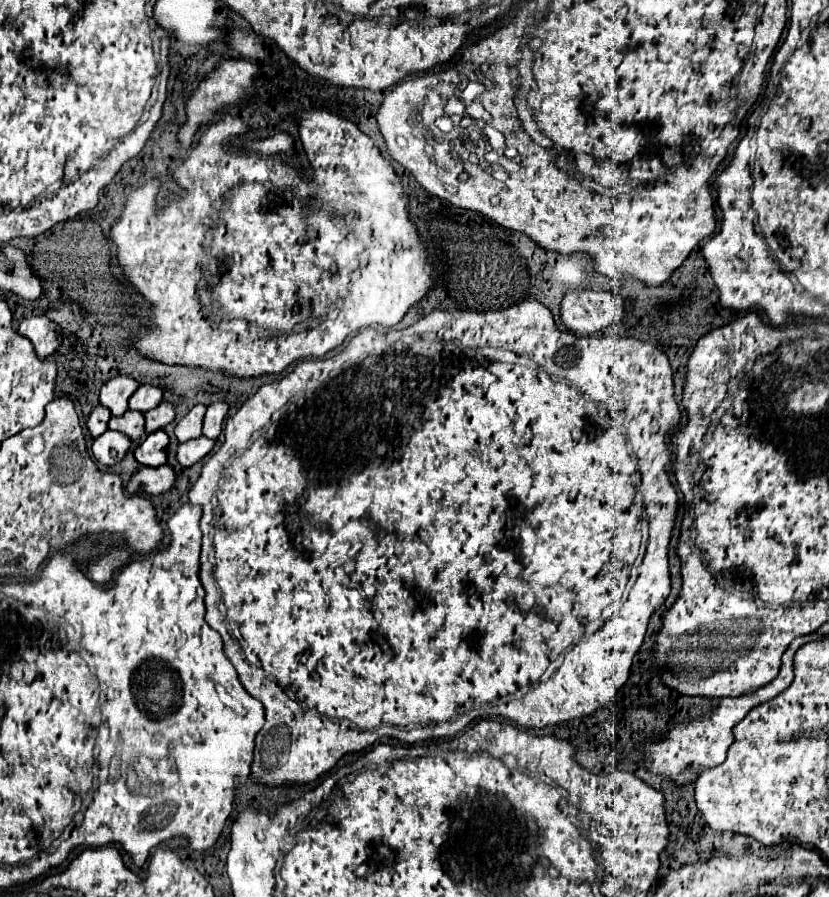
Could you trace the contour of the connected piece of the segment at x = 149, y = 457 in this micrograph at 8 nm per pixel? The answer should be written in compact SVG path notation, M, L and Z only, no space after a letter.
M164 430L152 432L138 444L138 448L134 450L134 458L144 466L158 468L158 466L166 464L166 446L168 446L168 442L170 442L170 438Z

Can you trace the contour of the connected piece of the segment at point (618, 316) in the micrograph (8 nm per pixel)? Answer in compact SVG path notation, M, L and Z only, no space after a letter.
M568 290L560 300L560 320L576 334L594 334L622 320L624 302L610 292Z

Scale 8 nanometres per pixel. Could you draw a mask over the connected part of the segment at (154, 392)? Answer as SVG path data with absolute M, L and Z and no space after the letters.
M142 384L130 398L130 410L148 412L148 410L156 408L160 402L162 402L162 390L156 386Z

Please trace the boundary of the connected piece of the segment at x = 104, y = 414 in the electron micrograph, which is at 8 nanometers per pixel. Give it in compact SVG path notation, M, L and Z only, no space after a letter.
M96 406L96 408L90 412L88 420L86 420L86 428L88 428L90 436L92 436L92 438L100 436L100 434L106 430L108 420L110 420L110 412L108 412L108 408L104 408L104 406Z

